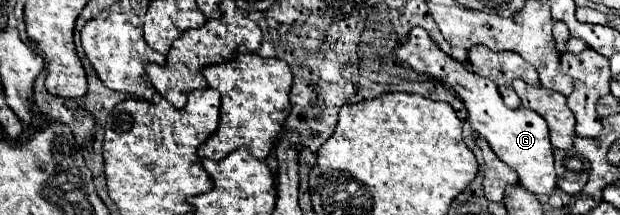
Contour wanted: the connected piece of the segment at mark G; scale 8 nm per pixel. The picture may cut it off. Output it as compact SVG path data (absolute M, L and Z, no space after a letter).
M414 27L406 41L394 49L394 55L402 63L408 63L414 71L442 81L450 91L454 91L462 99L462 103L468 109L468 121L472 129L488 141L488 145L500 161L504 161L518 173L520 185L524 189L528 189L534 195L550 195L556 189L556 171L552 145L548 139L548 125L540 115L536 115L536 111L528 111L524 107L506 107L500 99L500 93L496 91L496 85L490 79L478 77L464 63L446 55L430 37L430 33L422 27Z

